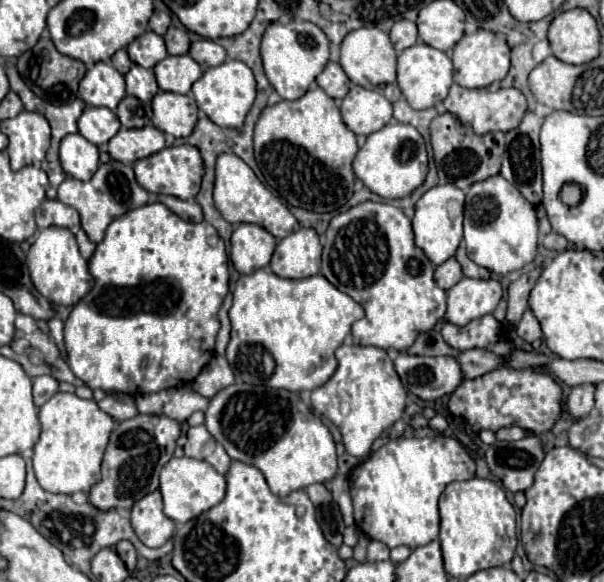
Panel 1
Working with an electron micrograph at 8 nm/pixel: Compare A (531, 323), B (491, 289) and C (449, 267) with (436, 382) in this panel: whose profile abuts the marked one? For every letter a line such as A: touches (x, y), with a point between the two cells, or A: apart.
A: apart
B: apart
C: apart

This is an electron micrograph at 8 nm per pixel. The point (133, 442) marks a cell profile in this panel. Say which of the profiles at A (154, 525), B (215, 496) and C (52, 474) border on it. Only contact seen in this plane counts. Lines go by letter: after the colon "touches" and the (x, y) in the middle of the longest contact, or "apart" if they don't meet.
A: touches (143, 497)
B: touches (161, 470)
C: touches (102, 457)

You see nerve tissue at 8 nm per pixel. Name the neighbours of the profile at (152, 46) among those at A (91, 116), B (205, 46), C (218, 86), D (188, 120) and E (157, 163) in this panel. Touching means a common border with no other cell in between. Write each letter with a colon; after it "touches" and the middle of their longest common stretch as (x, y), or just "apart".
A: apart
B: apart
C: apart
D: apart
E: apart

